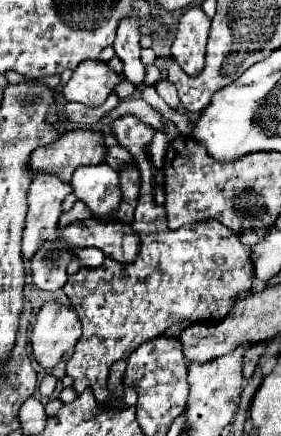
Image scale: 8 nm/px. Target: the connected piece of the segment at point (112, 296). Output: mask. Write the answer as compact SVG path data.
M141 176L141 187L140 196L138 196L138 204L136 204L136 212L134 212L134 220L130 222L132 230L138 232L140 236L140 252L138 252L138 258L130 264L120 264L116 260L106 260L102 266L98 268L80 268L76 274L72 274L64 286L64 294L70 298L72 302L72 308L76 310L80 322L82 322L82 336L74 348L74 354L70 356L70 360L66 362L66 374L74 378L74 390L80 394L84 388L92 388L94 390L94 396L100 400L100 404L106 404L110 392L106 388L106 378L108 378L108 370L110 366L116 362L116 360L126 360L142 342L146 340L152 340L160 334L164 334L164 330L170 326L170 324L176 324L180 320L188 320L188 324L194 324L198 320L220 320L228 314L228 310L232 308L232 298L242 292L242 290L250 290L252 286L252 280L254 280L254 274L252 274L252 260L250 260L250 252L252 252L252 246L246 246L242 242L242 234L236 234L232 230L228 230L224 224L220 224L218 220L206 220L206 222L196 222L196 224L186 224L178 230L170 230L168 224L166 224L166 210L154 202L154 187L153 181L150 188L142 186L142 176Z

